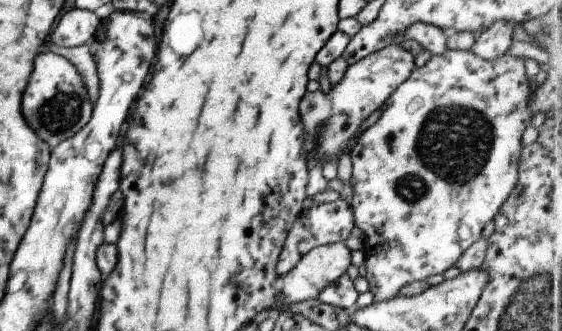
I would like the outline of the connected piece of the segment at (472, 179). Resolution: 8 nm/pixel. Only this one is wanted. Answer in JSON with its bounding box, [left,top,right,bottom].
[348,49,537,301]

